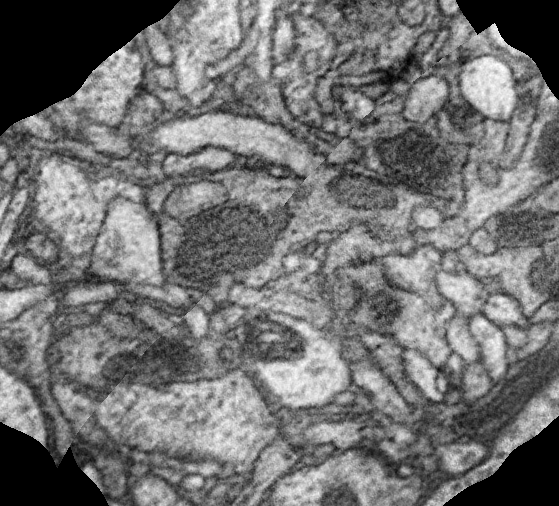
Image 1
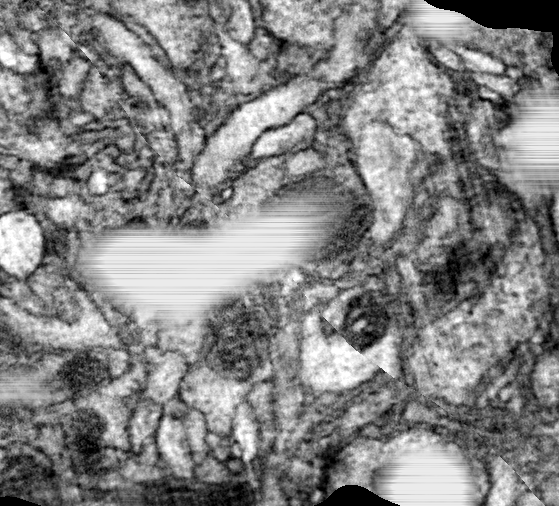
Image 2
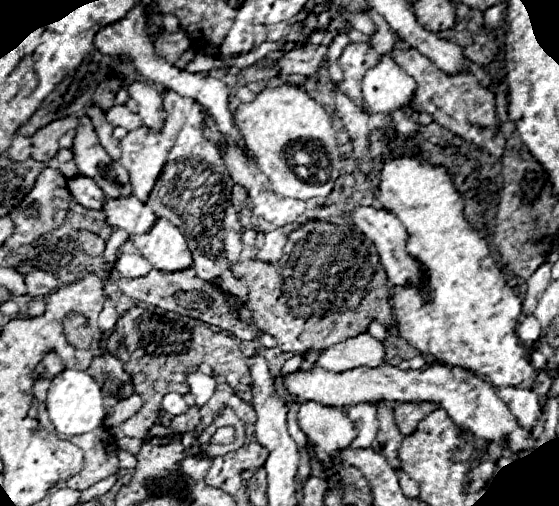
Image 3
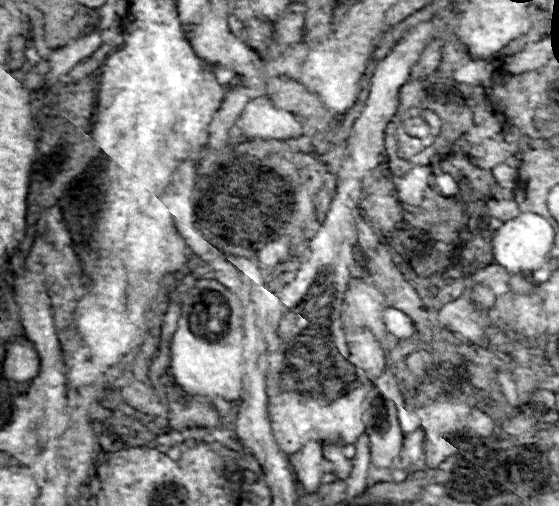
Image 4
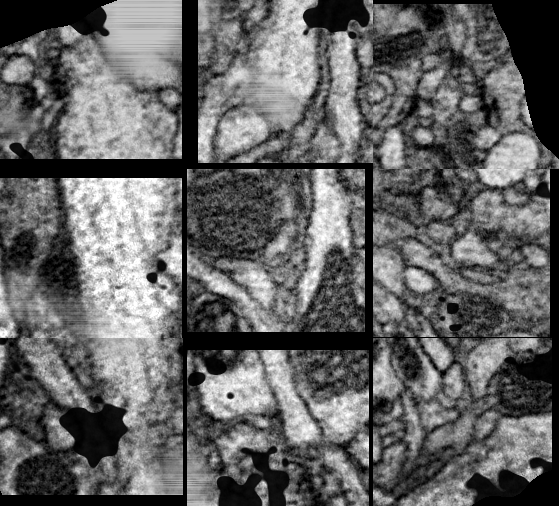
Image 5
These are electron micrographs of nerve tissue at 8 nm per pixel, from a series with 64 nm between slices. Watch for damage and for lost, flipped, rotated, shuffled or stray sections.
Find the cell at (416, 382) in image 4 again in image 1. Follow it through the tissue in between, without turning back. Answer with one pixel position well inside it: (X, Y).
(483, 239)

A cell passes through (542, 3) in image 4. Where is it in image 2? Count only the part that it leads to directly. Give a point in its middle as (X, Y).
(29, 22)

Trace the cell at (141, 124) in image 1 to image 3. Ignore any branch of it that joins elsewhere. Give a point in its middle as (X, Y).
(406, 414)

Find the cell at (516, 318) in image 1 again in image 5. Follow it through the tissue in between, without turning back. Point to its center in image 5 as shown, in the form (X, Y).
(442, 354)

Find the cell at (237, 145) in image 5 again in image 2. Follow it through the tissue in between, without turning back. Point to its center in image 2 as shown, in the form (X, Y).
(301, 129)

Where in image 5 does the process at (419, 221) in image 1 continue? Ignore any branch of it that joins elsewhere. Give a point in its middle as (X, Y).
(417, 280)

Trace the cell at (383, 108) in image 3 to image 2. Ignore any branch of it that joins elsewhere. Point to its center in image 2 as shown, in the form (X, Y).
(465, 336)

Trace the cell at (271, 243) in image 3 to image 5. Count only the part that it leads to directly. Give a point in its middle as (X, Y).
(280, 243)

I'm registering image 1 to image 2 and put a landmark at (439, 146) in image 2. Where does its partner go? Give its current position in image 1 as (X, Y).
(79, 265)

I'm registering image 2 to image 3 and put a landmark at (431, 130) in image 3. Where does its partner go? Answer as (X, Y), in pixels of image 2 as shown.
(481, 273)

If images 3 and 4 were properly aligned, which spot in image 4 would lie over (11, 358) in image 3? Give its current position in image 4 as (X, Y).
(550, 317)

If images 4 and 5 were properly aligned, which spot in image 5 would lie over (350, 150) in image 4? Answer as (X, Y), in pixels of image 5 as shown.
(331, 129)

